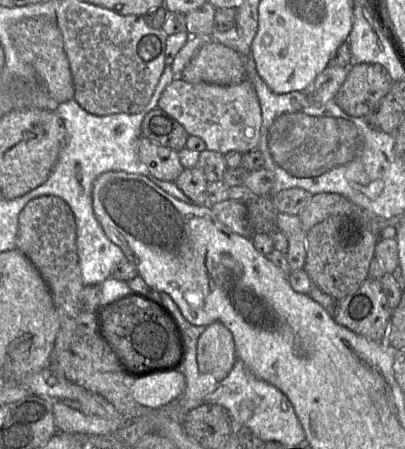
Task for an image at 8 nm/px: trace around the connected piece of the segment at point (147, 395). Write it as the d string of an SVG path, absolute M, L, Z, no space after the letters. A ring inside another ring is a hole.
M179 369L157 371L130 379L130 394L136 403L157 409L182 396L185 386L185 376Z

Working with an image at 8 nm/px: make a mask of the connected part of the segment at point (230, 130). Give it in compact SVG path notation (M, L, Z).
M175 78L162 92L158 107L176 119L189 135L203 139L206 150L226 154L258 149L262 115L256 90L250 80L235 85L188 83Z

